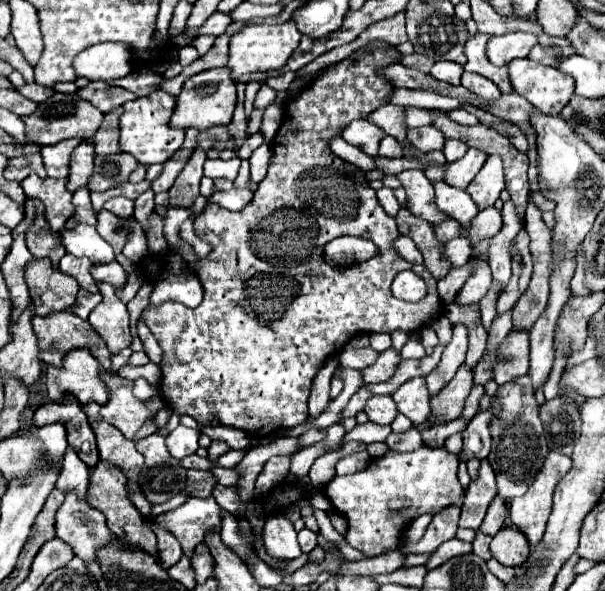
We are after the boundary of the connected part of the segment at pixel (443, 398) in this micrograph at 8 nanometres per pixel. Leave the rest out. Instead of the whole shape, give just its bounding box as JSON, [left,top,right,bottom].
[430,365,472,425]

